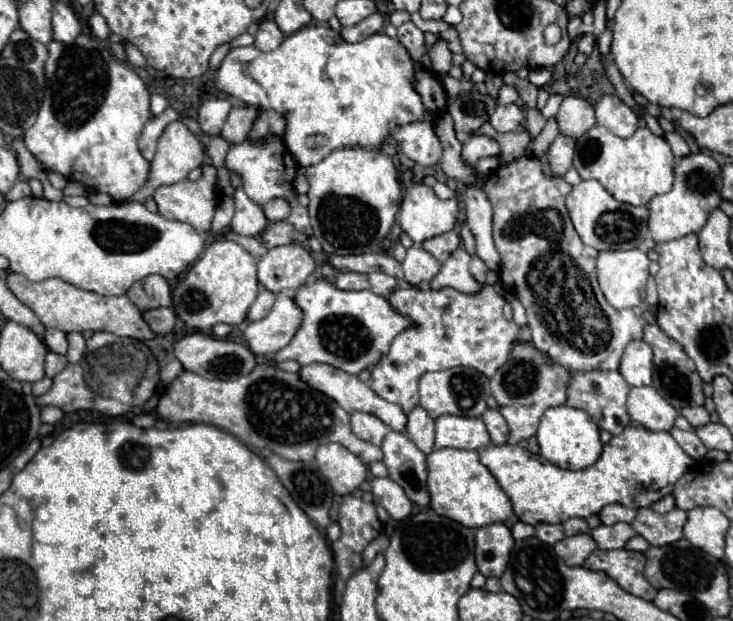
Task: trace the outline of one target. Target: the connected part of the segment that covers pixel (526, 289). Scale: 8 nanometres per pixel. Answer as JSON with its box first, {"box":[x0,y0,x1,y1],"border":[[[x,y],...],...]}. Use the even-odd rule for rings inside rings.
{"box":[483,155,645,371],"border":[[[523,155],[513,163],[497,167],[483,183],[483,191],[493,205],[493,239],[497,251],[501,253],[499,275],[503,285],[521,301],[527,311],[529,329],[533,331],[533,345],[547,353],[555,363],[575,371],[601,369],[601,363],[603,371],[617,369],[627,343],[643,337],[645,323],[631,309],[625,309],[623,317],[609,317],[599,307],[589,279],[595,271],[597,251],[583,245],[565,209],[565,197],[571,191],[571,185],[561,175],[545,177],[539,159]],[[545,209],[551,209],[551,215],[533,215]]]}

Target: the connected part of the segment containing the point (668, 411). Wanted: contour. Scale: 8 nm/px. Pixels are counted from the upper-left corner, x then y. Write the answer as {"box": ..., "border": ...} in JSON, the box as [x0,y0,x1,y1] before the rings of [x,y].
{"box":[627,387,677,431],"border":[[[631,387],[627,409],[635,423],[651,431],[669,431],[677,417],[675,407],[667,405],[653,387]]]}

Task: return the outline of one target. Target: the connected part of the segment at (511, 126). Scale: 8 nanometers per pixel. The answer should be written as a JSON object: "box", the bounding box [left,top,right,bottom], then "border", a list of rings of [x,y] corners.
{"box":[491,103,523,133],"border":[[[511,103],[511,105],[497,105],[495,113],[491,115],[491,125],[495,127],[495,131],[499,133],[509,133],[509,131],[517,131],[521,121],[523,121],[523,111]]]}

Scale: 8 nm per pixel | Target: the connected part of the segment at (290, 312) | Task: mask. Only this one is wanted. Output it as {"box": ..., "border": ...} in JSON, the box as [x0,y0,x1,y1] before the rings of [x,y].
{"box":[245,293,301,355],"border":[[[279,293],[273,309],[259,321],[249,321],[245,339],[255,355],[271,355],[283,349],[301,325],[301,309],[289,293]]]}

